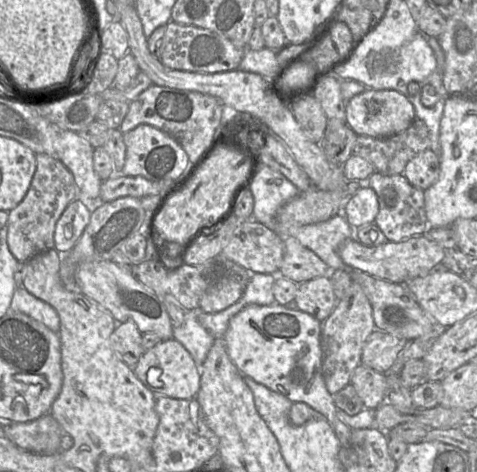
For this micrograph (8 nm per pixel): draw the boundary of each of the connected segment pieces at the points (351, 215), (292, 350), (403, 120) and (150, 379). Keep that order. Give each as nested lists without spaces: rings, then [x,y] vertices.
[[[361,186],[353,196],[347,197],[343,216],[350,226],[359,228],[374,223],[379,211],[377,195],[368,186]]]
[[[278,303],[269,306],[249,305],[230,320],[224,339],[230,359],[243,376],[249,376],[293,403],[306,403],[321,413],[332,426],[341,447],[348,447],[352,429],[337,417],[337,410],[343,410],[336,407],[322,374],[321,326],[322,322],[313,316],[300,310],[287,309]]]
[[[368,88],[346,103],[346,123],[360,136],[389,137],[406,130],[416,118],[409,100],[397,90]]]
[[[169,339],[144,352],[133,372],[154,395],[173,399],[194,399],[200,389],[200,367],[181,343]]]

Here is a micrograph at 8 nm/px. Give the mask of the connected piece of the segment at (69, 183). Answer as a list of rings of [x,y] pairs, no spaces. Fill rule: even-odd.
[[[36,153],[36,171],[23,200],[8,213],[7,242],[18,261],[55,249],[54,232],[57,221],[70,202],[79,196],[79,188],[72,172],[58,159]]]

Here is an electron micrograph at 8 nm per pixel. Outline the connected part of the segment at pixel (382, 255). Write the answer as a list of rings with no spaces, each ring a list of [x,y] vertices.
[[[413,236],[401,242],[386,241],[379,246],[366,246],[354,239],[344,241],[339,254],[342,261],[376,278],[392,283],[406,284],[408,281],[423,277],[437,268],[444,256],[445,249],[426,236]]]

